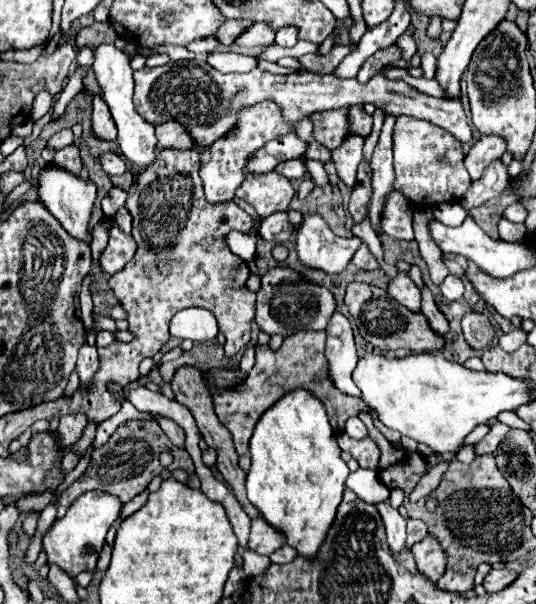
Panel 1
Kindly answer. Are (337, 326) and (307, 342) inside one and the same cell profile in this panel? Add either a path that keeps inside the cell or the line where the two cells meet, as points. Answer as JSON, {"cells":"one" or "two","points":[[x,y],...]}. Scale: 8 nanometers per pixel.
{"cells":"two","points":[[325,330],[327,335],[325,354],[329,363],[329,378],[332,378],[332,381],[342,393],[361,398]]}

